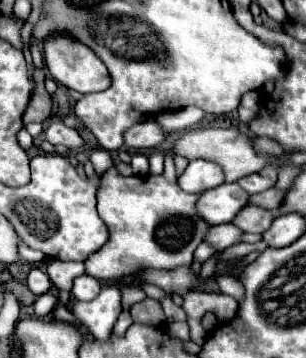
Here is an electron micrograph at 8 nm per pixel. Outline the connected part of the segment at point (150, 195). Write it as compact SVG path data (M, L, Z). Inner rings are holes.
M114 167L106 169L100 179L98 187L98 215L108 227L108 241L102 249L92 253L86 263L86 273L102 279L102 281L118 281L120 277L136 275L144 269L178 269L192 263L194 249L202 243L202 235L206 233L208 225L196 215L194 203L198 195L184 193L178 183L168 183L162 175L150 177L150 175L132 175L122 177Z

